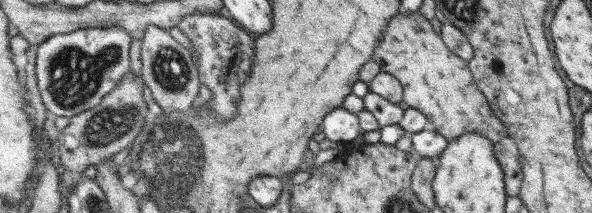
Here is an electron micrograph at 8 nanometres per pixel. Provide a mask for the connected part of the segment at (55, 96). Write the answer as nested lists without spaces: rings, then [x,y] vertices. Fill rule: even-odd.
[[[120,25],[81,28],[71,33],[48,37],[41,45],[35,47],[35,76],[41,100],[46,108],[57,116],[73,117],[102,103],[104,96],[114,91],[123,76],[131,72],[132,43],[130,34]]]

